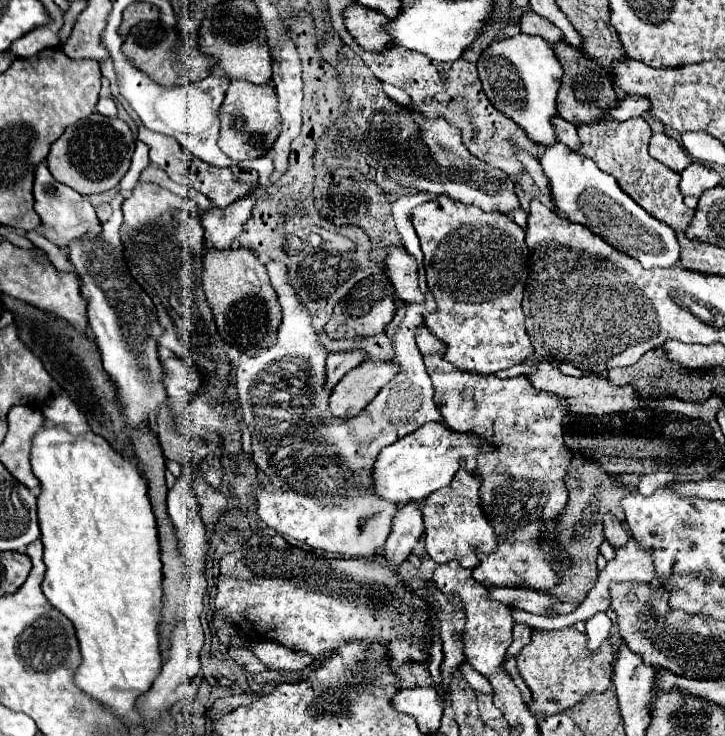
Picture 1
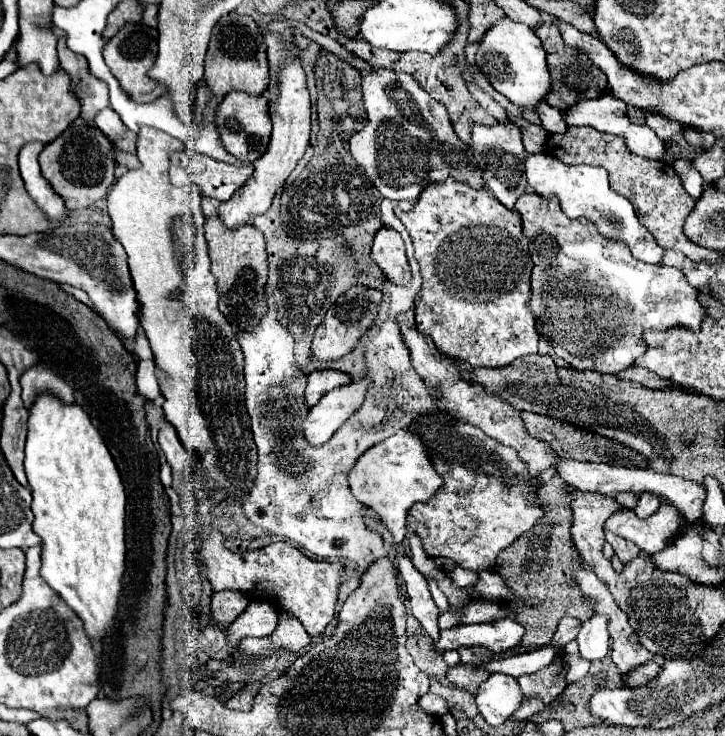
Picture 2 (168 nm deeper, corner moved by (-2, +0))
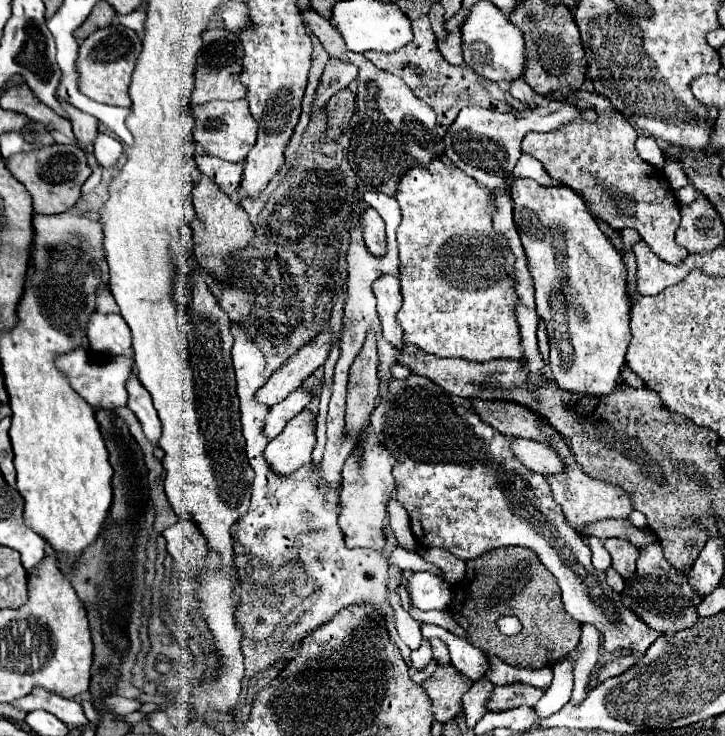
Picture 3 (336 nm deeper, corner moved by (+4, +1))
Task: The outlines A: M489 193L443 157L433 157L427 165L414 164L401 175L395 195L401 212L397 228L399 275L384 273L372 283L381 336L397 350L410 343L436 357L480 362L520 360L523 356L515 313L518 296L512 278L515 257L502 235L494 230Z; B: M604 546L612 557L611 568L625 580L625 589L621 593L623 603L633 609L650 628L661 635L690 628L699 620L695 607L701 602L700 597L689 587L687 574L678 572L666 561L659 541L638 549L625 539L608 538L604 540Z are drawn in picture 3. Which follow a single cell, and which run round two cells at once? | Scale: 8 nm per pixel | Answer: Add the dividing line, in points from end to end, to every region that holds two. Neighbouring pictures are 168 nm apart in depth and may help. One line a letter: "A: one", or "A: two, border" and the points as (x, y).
A: two, border (398, 276), (402, 299), (395, 320), (401, 327), (404, 343)
B: two, border (639, 549), (634, 574), (625, 580)

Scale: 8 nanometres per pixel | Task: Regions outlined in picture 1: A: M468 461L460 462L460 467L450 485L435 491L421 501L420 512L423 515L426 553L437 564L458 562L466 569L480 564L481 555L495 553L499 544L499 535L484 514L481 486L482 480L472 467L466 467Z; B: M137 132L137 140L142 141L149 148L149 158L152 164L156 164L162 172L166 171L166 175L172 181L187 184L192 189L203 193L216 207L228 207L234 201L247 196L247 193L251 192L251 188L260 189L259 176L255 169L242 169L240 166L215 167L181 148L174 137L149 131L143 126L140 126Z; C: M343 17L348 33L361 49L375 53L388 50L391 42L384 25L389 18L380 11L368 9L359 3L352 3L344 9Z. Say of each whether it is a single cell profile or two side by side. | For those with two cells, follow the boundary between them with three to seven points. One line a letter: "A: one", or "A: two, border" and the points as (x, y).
A: one
B: one
C: one

